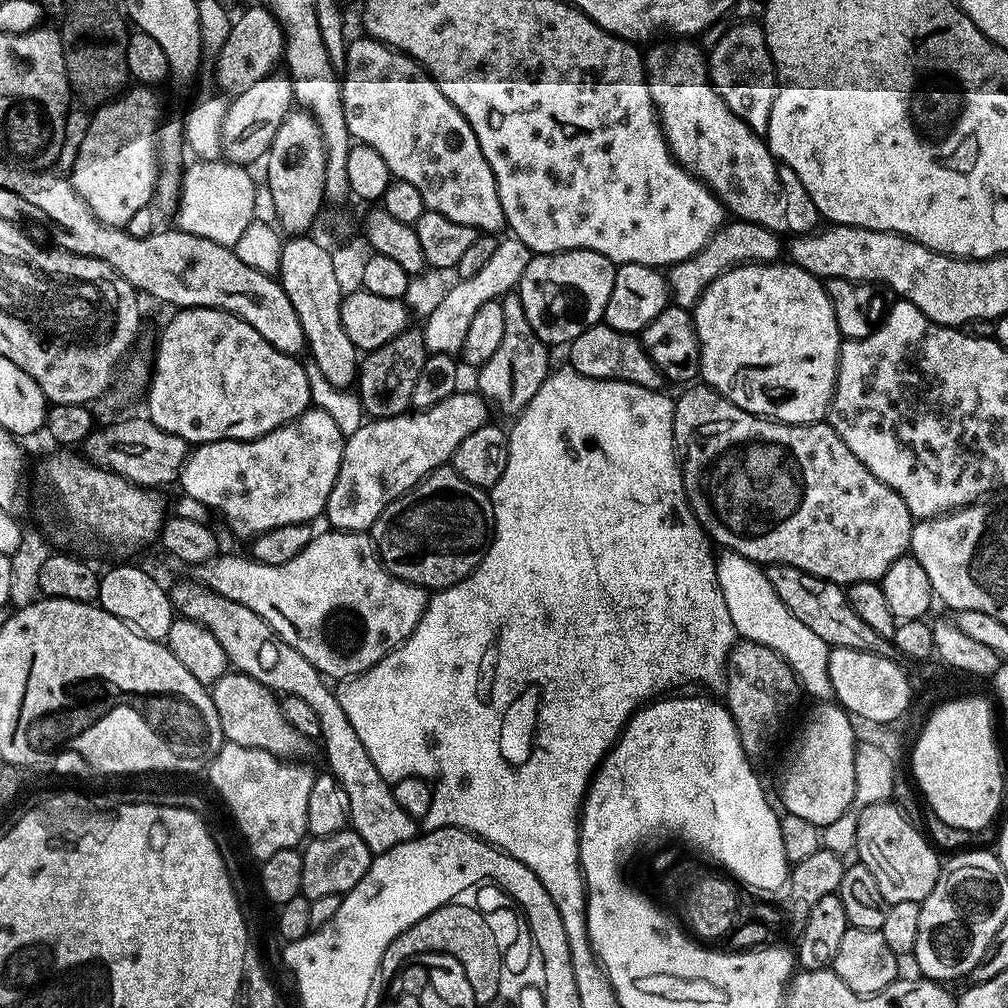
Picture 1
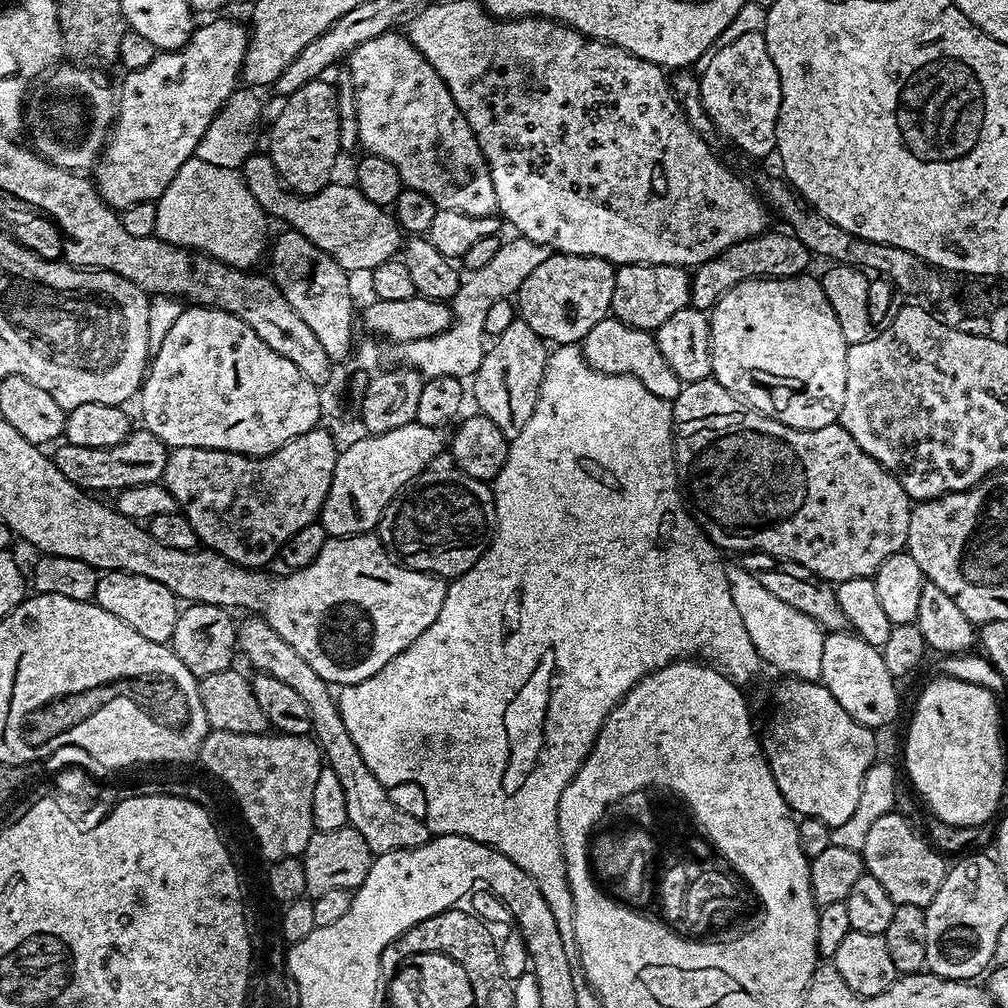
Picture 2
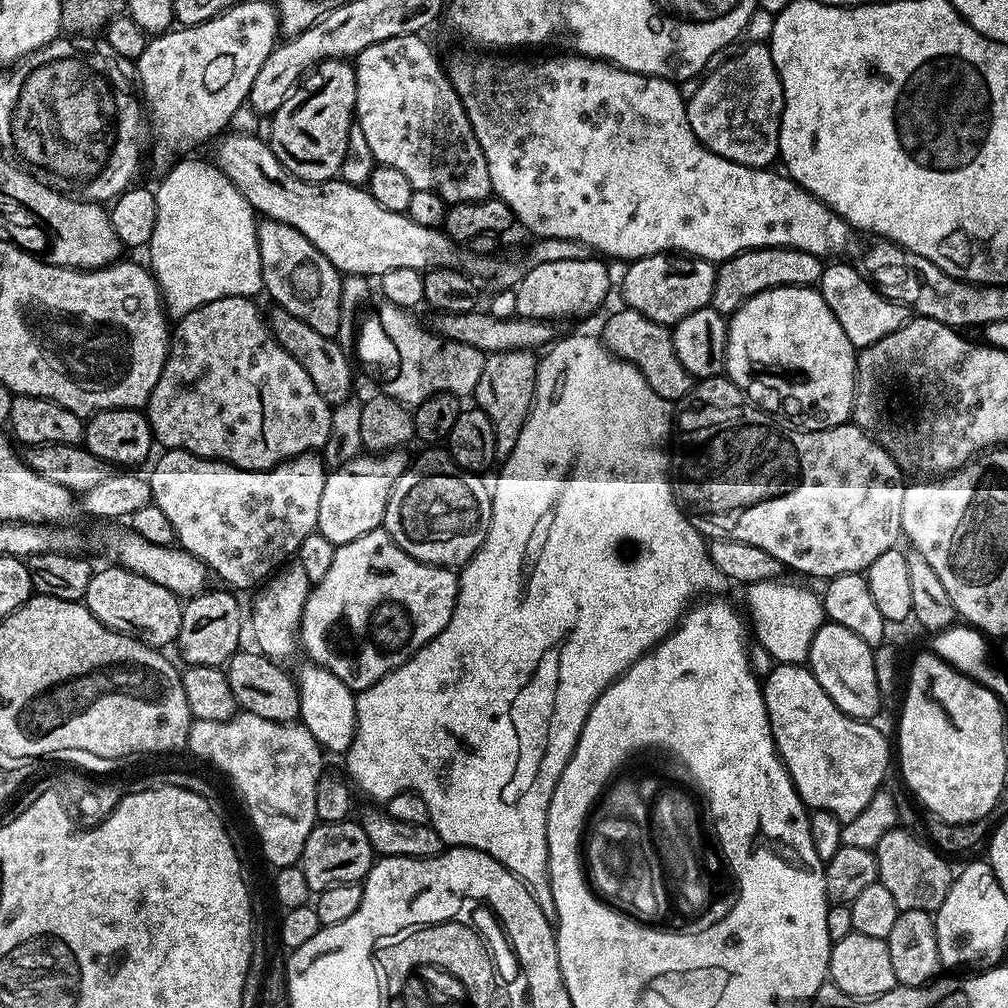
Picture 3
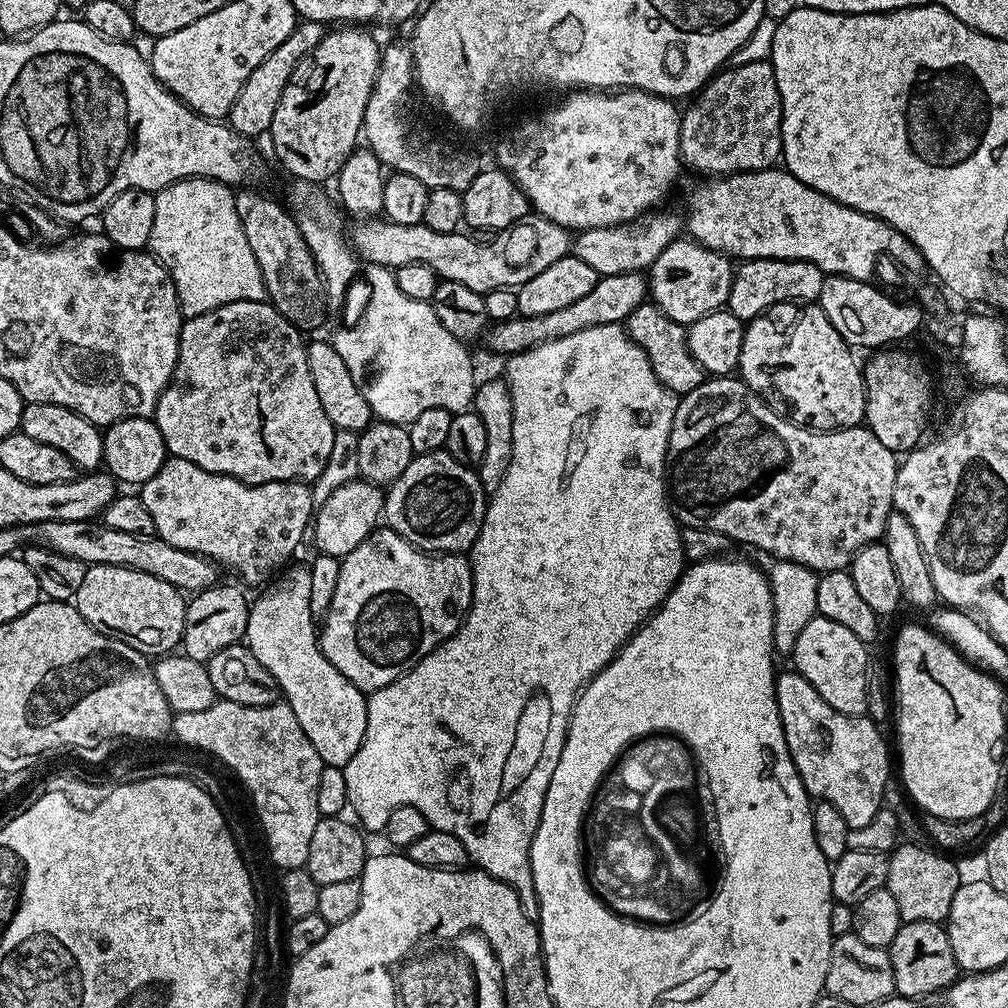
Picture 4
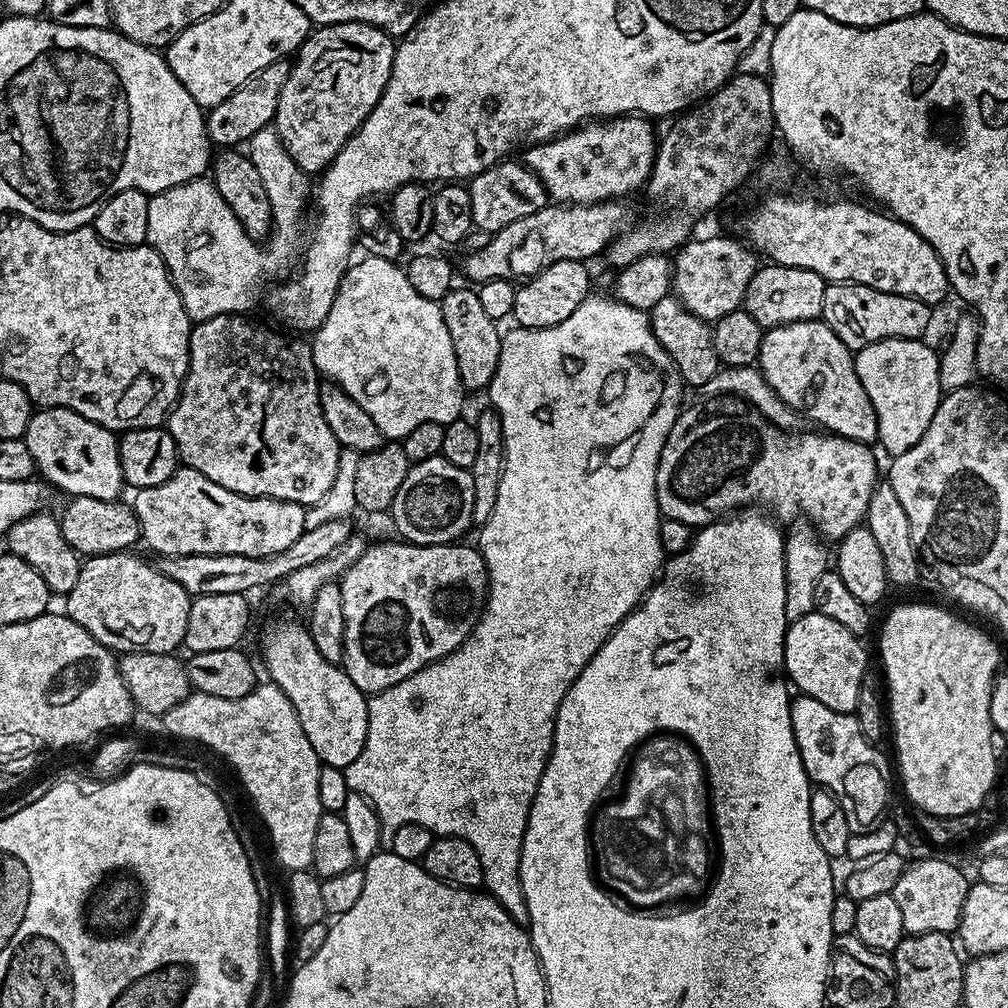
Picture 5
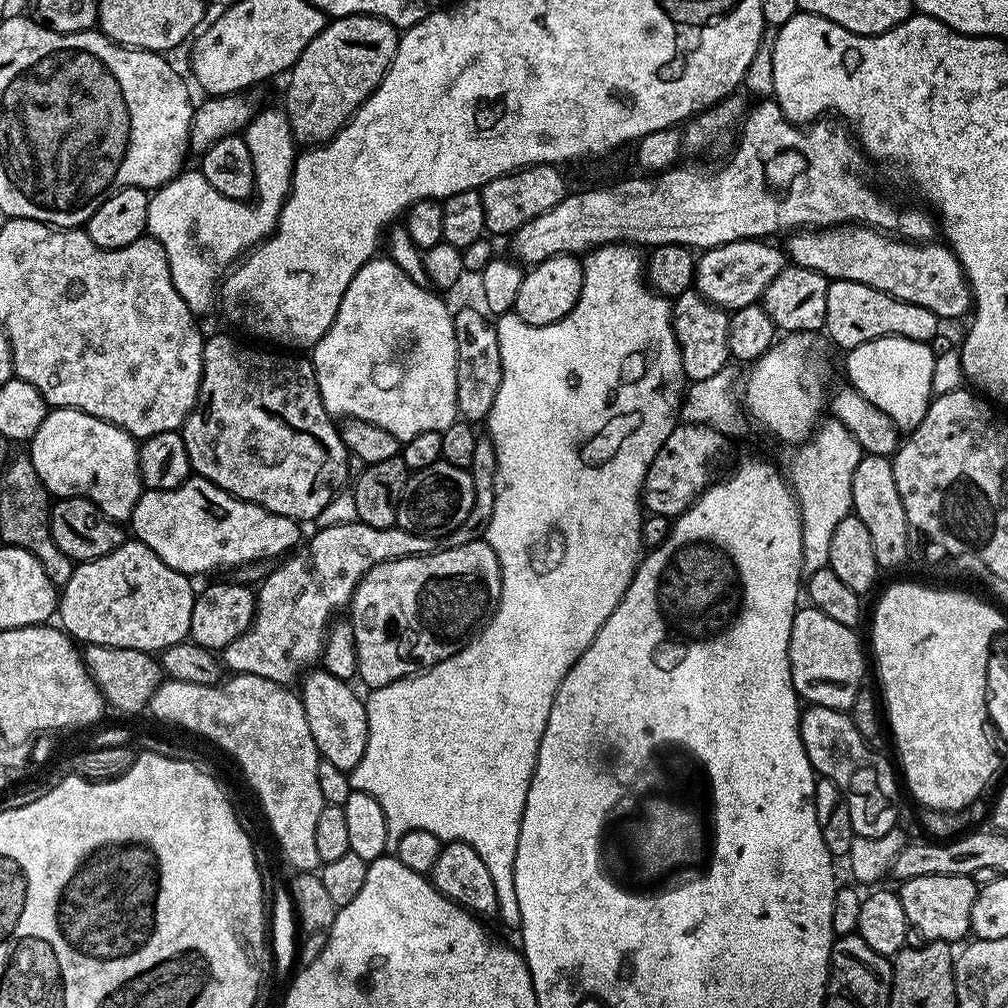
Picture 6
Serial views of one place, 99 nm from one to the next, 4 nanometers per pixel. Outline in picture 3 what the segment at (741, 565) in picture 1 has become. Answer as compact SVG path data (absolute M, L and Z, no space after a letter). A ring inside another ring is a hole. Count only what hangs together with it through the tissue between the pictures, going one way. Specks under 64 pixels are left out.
M788 578L759 580L747 585L743 592L755 643L768 651L776 664L804 664L814 634L826 623L823 599L800 584L791 584Z

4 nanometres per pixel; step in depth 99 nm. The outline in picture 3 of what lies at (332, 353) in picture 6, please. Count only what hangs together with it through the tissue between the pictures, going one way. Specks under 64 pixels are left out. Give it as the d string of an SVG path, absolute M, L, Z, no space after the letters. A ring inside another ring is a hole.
M396 320L393 324L391 322L387 325L388 334L398 348L398 354L401 355L401 372L396 380L387 385L387 395L395 396L405 406L415 406L439 392L450 392L457 398L464 398L467 392L468 395L475 393L478 378L482 378L482 366L486 359L485 353L479 352L474 346L446 340L427 327L424 328L420 328L420 324L416 320Z

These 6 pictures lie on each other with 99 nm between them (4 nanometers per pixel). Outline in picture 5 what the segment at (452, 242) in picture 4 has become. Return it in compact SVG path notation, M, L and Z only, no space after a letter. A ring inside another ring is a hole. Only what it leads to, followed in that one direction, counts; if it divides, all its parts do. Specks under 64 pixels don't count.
M604 200L600 204L562 204L549 203L547 208L538 210L526 218L518 218L518 222L510 222L502 230L492 233L490 242L482 246L482 250L474 250L465 255L464 272L470 279L476 280L477 285L485 284L488 280L511 280L523 282L537 276L542 270L554 266L554 262L563 260L591 261L591 256L596 256L605 251L616 237L621 236L627 228L632 227L634 217L627 208L627 203L620 200Z

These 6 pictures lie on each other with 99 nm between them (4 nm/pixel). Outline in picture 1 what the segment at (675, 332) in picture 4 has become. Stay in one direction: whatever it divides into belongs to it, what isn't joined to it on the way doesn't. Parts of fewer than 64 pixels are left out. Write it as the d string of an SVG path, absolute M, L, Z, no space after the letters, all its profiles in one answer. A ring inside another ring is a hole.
M603 322L590 326L578 334L571 344L567 345L567 363L572 371L582 374L586 378L595 380L621 380L630 382L634 386L654 388L657 390L665 387L664 375L654 366L650 354L646 354L644 344L630 332L619 332Z

